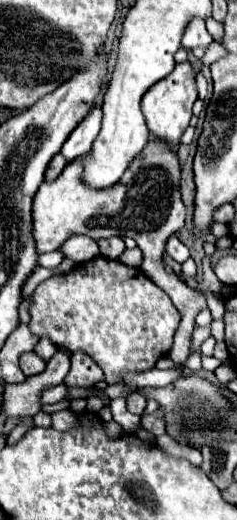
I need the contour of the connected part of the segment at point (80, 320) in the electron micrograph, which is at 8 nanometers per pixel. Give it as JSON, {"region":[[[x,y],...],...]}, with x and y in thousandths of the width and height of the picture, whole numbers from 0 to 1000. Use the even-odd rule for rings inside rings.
{"region":[[[409,494],[392,502],[325,510],[308,525],[274,533],[215,533],[207,540],[181,540],[156,548],[139,563],[139,590],[122,629],[165,648],[207,648],[232,663],[257,663],[274,671],[350,675],[367,679],[443,717],[451,740],[502,740],[519,737],[519,717],[536,713],[629,713],[654,706],[662,690],[696,687],[730,660],[730,640],[747,637],[747,625],[764,617],[764,602],[730,590],[713,567],[646,548],[629,533],[612,533],[603,521],[519,510],[511,502],[468,502],[443,494]]]}

